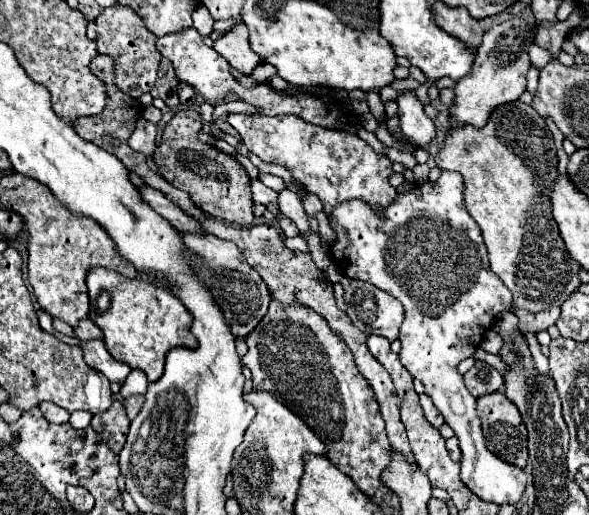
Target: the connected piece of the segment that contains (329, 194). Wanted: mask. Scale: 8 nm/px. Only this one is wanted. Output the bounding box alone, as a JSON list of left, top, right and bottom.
[227,113,397,215]

